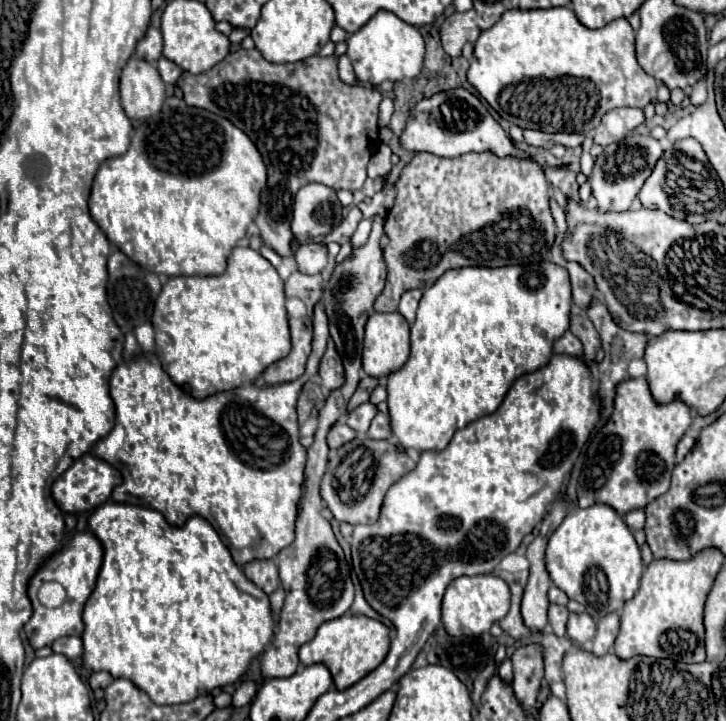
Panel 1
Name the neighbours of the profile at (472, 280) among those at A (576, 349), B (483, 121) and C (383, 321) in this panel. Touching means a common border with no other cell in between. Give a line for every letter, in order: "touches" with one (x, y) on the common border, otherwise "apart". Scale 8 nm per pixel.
A: touches (557, 339)
B: apart
C: touches (408, 355)

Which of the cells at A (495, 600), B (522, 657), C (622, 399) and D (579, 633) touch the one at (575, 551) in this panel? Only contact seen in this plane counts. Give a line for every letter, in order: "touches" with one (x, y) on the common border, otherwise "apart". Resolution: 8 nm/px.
A: apart
B: apart
C: touches (604, 503)
D: touches (591, 616)

